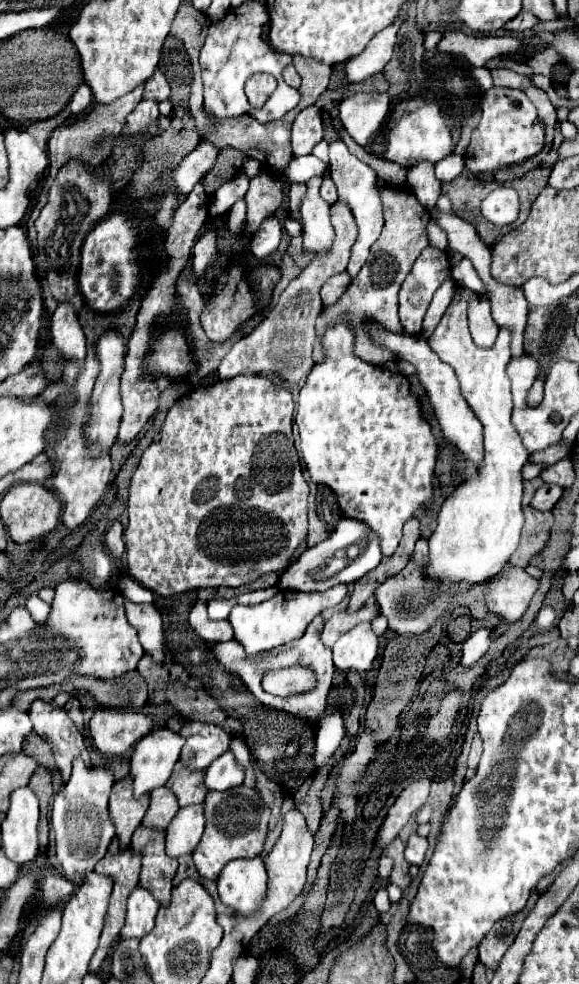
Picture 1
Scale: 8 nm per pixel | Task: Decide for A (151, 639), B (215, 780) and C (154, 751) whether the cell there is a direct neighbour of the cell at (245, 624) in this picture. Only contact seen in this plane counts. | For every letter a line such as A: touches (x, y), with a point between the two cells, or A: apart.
A: apart
B: apart
C: apart

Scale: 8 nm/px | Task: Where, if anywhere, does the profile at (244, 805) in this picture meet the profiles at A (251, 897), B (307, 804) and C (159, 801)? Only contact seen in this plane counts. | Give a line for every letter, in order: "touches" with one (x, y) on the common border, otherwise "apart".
A: touches (233, 860)
B: apart
C: apart

